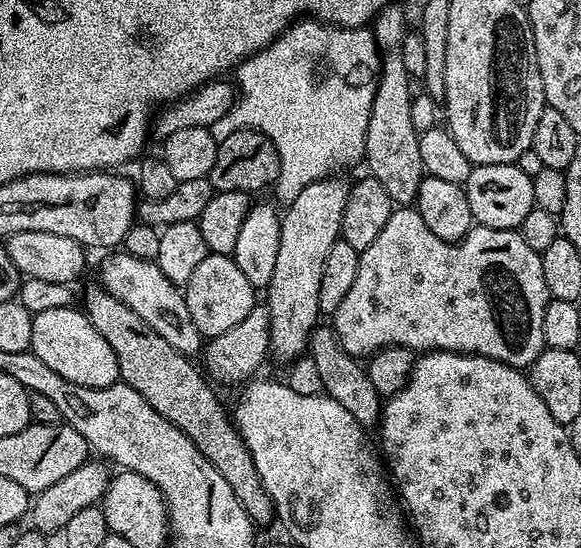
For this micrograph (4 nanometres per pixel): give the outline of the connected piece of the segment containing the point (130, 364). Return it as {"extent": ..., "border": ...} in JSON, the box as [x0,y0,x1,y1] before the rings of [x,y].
{"extent":[83,284,274,527],"border":[[[94,284],[85,294],[83,303],[85,315],[95,324],[95,332],[111,344],[111,352],[115,352],[115,360],[119,360],[120,381],[135,388],[159,416],[174,422],[180,430],[211,460],[211,464],[231,484],[231,492],[235,492],[235,500],[243,504],[247,516],[258,527],[274,521],[273,501],[263,488],[263,480],[259,480],[259,472],[255,472],[255,460],[251,460],[251,452],[246,448],[237,425],[233,422],[230,411],[225,410],[223,403],[217,399],[215,391],[209,387],[210,379],[197,371],[190,357],[181,354],[155,328],[147,324],[136,312],[131,312],[127,304],[115,300],[106,292],[104,286]]]}

